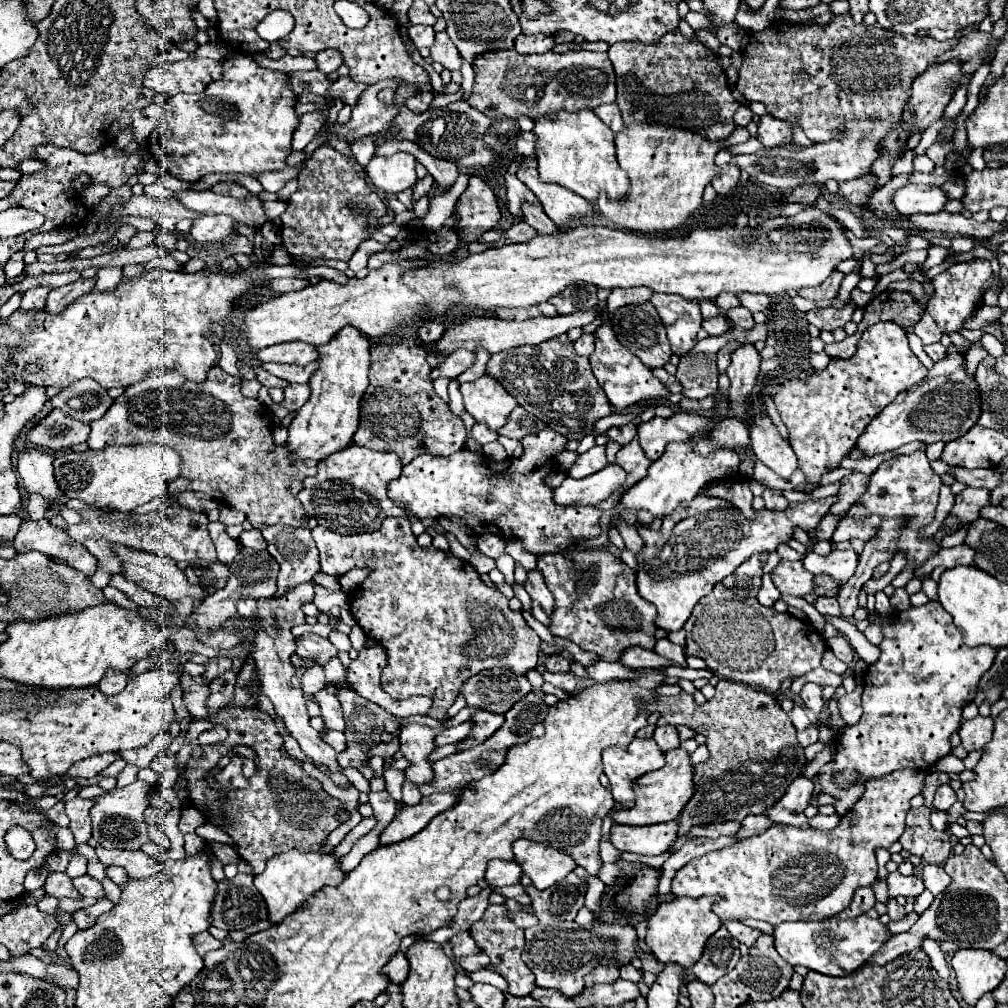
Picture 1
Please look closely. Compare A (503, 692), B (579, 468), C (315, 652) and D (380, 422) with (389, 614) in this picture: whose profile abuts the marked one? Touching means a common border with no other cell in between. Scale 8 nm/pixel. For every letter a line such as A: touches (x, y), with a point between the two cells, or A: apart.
A: touches (487, 669)
B: apart
C: apart
D: apart

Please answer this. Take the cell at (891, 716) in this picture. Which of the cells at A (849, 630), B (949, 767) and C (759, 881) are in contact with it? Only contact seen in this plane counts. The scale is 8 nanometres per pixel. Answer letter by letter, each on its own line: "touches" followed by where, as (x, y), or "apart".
A: touches (878, 656)
B: touches (940, 758)
C: touches (880, 776)

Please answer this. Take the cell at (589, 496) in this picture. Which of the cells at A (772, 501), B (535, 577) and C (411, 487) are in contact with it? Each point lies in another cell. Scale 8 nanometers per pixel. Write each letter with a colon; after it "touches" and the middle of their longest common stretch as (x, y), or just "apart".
A: apart
B: apart
C: touches (571, 504)

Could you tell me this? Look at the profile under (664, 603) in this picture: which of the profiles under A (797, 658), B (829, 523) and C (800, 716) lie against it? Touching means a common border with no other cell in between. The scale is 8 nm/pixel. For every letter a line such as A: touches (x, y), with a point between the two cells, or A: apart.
A: touches (699, 601)
B: touches (822, 518)
C: apart

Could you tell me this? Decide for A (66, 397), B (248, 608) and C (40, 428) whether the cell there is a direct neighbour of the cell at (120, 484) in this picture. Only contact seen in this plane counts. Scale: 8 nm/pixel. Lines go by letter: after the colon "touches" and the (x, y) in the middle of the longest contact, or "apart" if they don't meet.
A: apart
B: apart
C: touches (62, 451)

